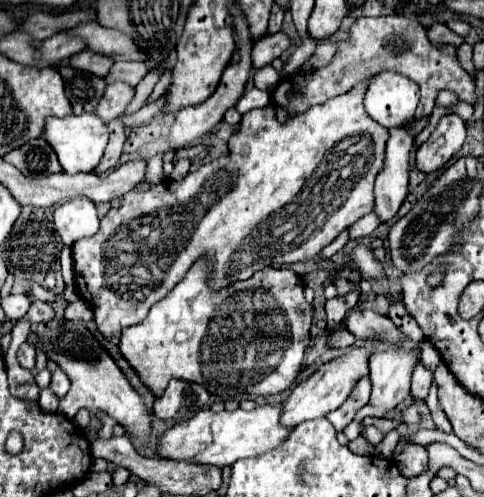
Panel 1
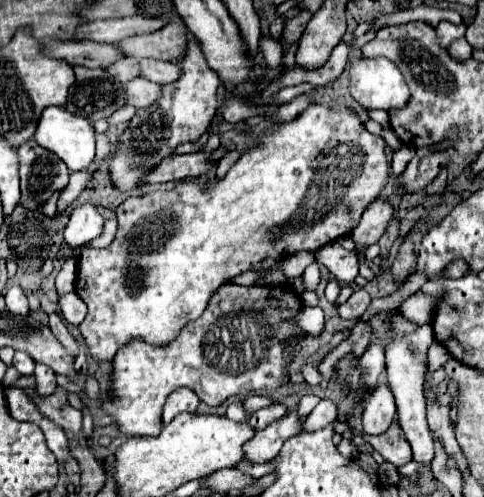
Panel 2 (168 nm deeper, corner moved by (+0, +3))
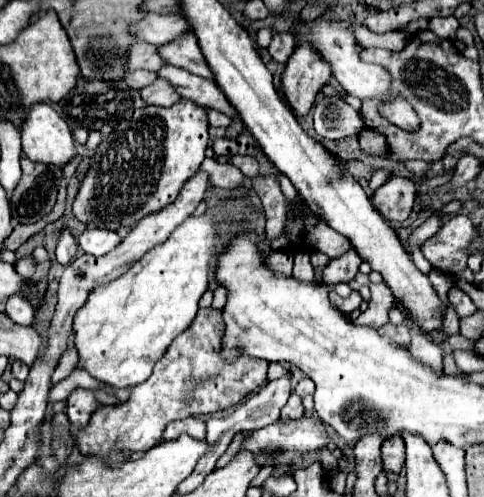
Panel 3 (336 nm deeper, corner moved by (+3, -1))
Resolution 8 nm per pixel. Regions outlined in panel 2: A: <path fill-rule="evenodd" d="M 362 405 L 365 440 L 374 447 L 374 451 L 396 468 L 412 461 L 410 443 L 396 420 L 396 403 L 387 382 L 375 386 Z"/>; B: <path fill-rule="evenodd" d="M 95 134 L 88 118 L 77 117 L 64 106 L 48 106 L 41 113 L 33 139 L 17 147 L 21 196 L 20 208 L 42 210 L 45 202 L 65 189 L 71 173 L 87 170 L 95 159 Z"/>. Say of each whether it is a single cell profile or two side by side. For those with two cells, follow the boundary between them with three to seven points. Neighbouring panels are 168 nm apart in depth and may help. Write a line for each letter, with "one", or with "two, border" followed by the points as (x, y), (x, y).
A: two, border (395, 418), (384, 432), (365, 436)
B: two, border (33, 137), (43, 148), (55, 154), (71, 172)

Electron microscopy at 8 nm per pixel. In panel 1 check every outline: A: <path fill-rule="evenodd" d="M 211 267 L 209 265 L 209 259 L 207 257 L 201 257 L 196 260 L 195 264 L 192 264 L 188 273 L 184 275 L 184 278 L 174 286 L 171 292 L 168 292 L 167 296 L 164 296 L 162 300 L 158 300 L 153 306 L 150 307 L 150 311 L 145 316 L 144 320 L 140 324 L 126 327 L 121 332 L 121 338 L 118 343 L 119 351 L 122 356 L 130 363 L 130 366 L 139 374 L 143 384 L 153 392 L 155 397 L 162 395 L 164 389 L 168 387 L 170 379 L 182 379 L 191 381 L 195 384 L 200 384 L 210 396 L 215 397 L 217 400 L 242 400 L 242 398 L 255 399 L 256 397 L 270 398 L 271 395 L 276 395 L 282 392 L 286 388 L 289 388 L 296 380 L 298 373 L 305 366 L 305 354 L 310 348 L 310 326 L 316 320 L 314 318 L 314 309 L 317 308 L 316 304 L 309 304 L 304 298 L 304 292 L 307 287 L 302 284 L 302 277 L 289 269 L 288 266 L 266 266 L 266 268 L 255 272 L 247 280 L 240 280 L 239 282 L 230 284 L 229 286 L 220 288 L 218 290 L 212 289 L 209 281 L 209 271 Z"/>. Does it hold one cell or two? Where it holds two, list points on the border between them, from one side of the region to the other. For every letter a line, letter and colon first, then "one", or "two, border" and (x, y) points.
A: one

